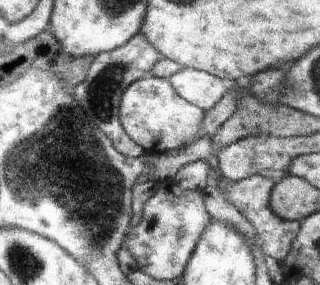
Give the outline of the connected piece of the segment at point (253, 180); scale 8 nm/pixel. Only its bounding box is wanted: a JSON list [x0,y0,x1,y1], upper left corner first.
[223,175,300,262]

